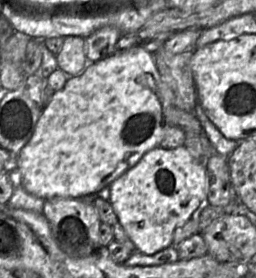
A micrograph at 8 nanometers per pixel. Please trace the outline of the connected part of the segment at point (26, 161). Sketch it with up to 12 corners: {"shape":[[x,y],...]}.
{"shape":[[153,53],[89,63],[44,106],[17,183],[109,186],[160,145]]}

